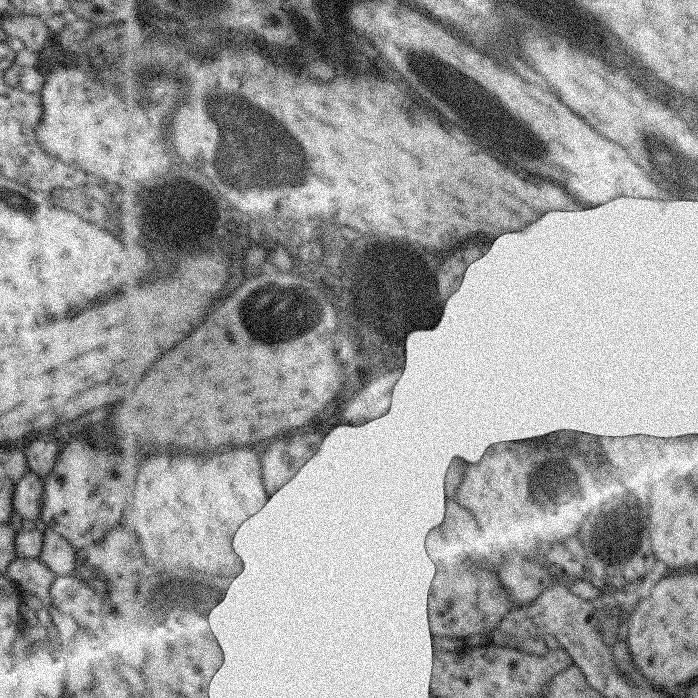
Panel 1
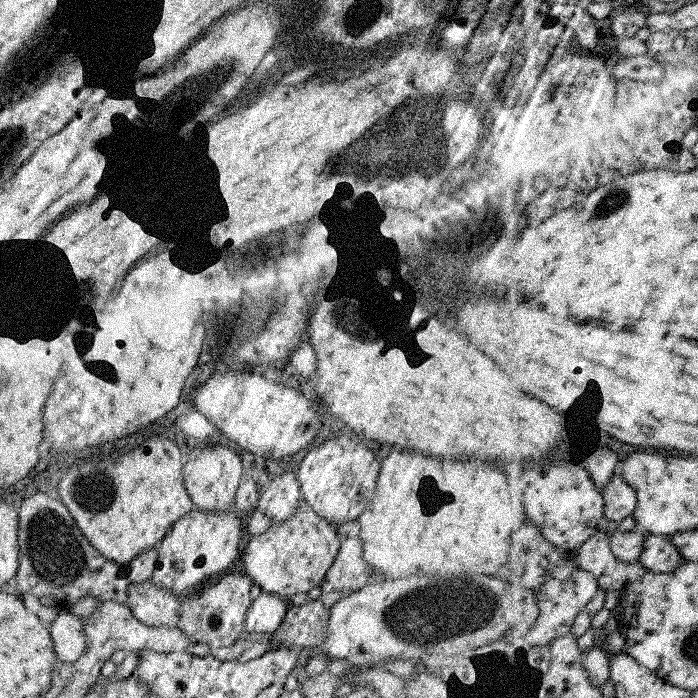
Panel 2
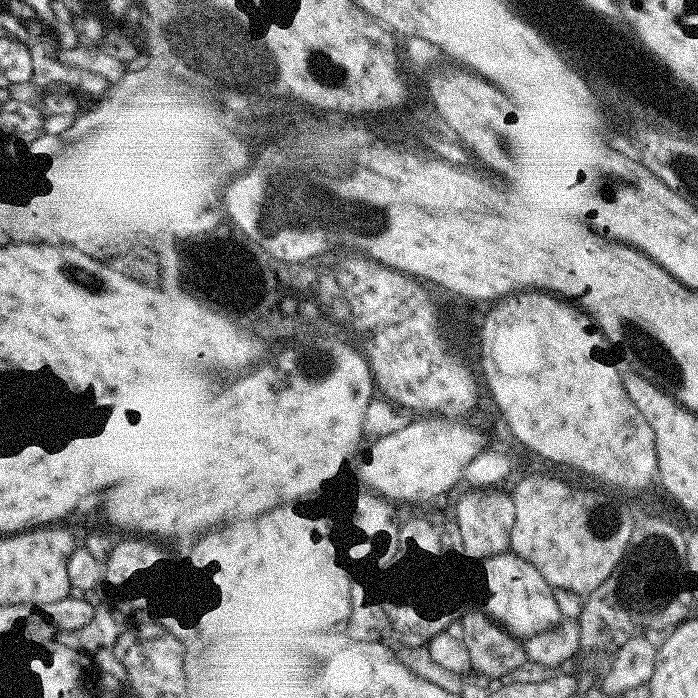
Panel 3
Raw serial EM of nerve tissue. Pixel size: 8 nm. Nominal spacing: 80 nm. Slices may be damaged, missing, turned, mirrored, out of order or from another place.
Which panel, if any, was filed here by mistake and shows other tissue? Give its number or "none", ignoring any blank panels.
none

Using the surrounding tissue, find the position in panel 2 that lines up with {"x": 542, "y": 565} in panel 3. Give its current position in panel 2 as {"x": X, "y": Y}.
{"x": 161, "y": 537}

